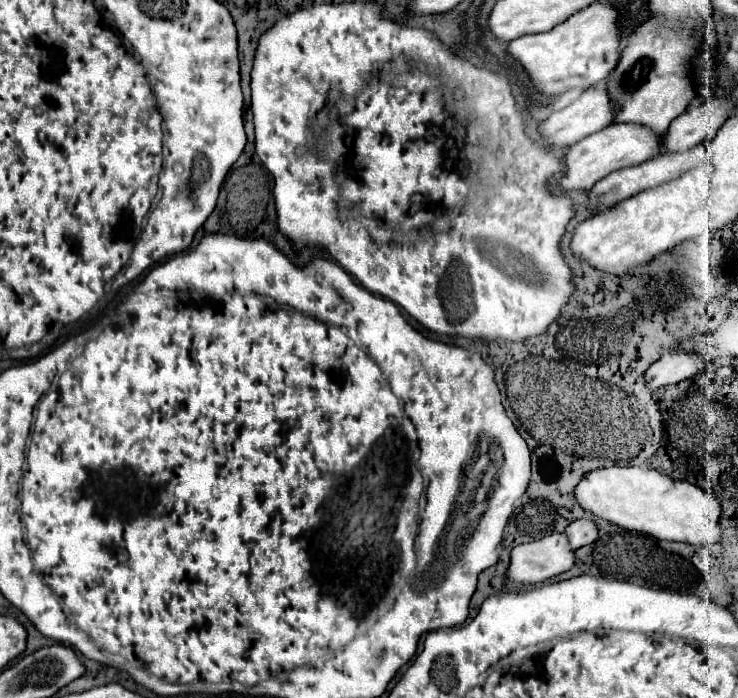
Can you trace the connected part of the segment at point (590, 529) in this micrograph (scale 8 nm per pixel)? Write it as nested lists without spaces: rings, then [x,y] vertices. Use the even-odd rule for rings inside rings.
[[[575,520],[565,528],[565,536],[569,538],[569,546],[577,550],[597,540],[597,528],[591,520]]]

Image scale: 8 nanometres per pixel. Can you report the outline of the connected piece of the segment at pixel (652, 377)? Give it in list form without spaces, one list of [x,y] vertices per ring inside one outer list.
[[[683,352],[665,354],[647,368],[645,386],[651,390],[657,390],[667,384],[677,384],[685,378],[691,378],[705,366],[707,366],[707,360],[703,356],[693,356],[693,354],[683,354]]]

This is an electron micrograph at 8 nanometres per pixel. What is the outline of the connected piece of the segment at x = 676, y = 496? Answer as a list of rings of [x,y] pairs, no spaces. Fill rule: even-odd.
[[[611,466],[587,472],[575,486],[577,504],[619,528],[643,532],[659,540],[675,540],[687,544],[719,542],[721,506],[715,494],[709,494],[689,482],[673,480],[645,466]]]

